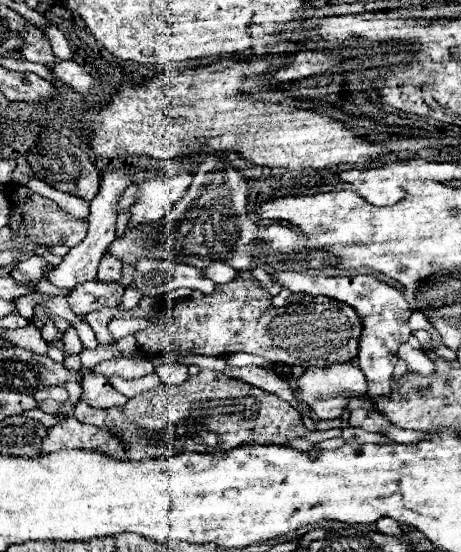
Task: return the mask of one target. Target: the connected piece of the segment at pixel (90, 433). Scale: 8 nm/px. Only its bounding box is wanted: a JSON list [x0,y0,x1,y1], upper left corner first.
[40,418,124,460]

